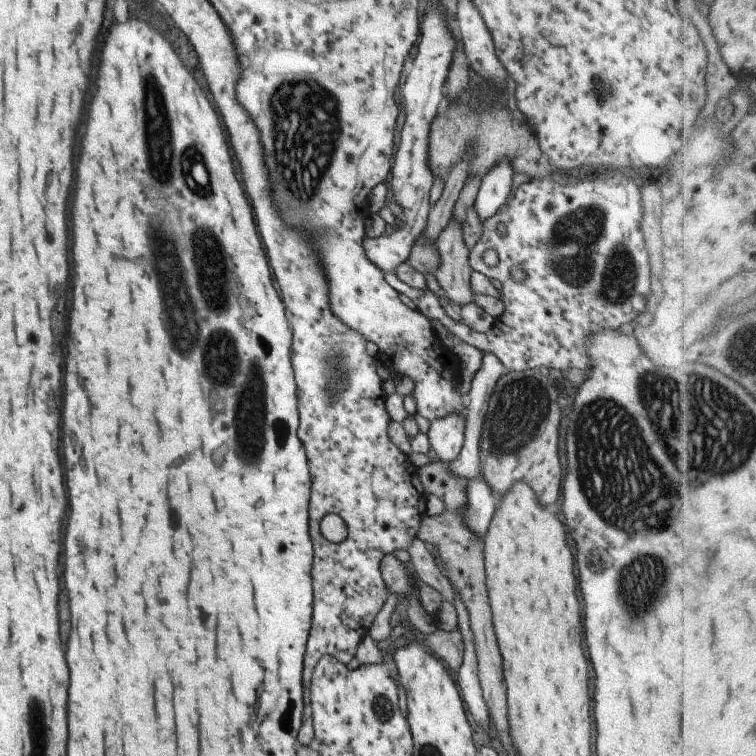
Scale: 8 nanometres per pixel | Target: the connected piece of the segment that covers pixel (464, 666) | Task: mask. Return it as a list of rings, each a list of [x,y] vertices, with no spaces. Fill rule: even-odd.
[[[454,592],[454,609],[456,612],[456,628],[461,633],[464,651],[462,656],[462,663],[457,670],[457,686],[463,698],[463,704],[467,708],[467,712],[471,714],[471,718],[475,724],[484,730],[487,734],[487,725],[489,724],[489,713],[487,705],[482,697],[480,684],[478,683],[478,664],[476,661],[474,642],[468,623],[468,614],[463,606],[462,601],[458,597],[458,593]]]

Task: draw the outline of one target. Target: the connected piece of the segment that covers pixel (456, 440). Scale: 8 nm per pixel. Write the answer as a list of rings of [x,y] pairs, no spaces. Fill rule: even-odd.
[[[449,413],[428,423],[426,435],[432,459],[448,464],[457,458],[462,447],[465,414]]]

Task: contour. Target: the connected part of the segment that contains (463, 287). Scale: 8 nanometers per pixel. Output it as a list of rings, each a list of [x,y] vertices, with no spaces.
[[[449,217],[447,225],[434,240],[440,264],[433,274],[450,302],[459,306],[473,300],[469,289],[469,276],[473,271],[468,263],[470,250],[463,243],[461,227],[453,217]]]

